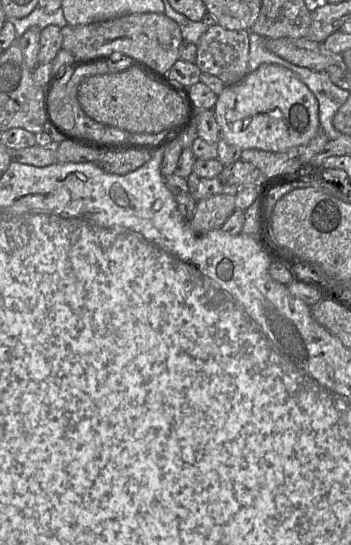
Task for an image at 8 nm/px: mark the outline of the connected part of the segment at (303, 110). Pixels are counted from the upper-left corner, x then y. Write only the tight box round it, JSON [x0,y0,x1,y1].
[213,64,320,152]

